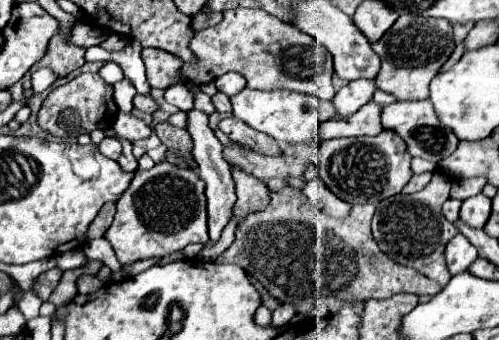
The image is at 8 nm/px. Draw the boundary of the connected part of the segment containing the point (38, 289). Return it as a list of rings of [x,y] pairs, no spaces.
[[[51,269],[51,271],[45,271],[43,275],[39,275],[39,279],[37,279],[37,283],[35,283],[35,293],[37,293],[43,301],[47,301],[49,295],[53,293],[53,289],[57,287],[61,275],[63,275],[63,271],[59,271],[59,269]]]

